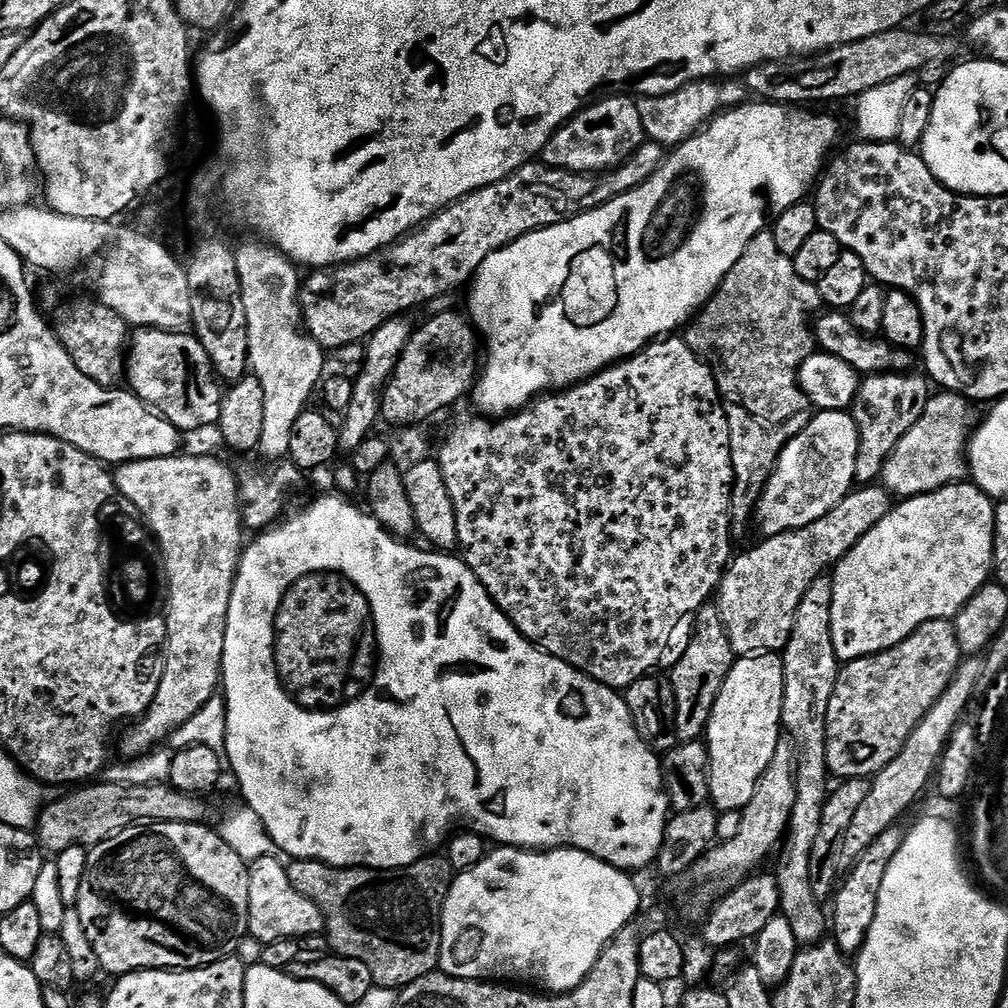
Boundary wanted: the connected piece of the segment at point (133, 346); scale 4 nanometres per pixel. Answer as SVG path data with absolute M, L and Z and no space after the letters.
M161 328L135 329L126 345L126 384L138 399L155 408L175 428L179 428L181 433L196 432L199 428L210 427L211 424L212 427L219 425L221 381L217 377L206 350L202 350L202 342L198 342L195 335L187 331L167 332Z

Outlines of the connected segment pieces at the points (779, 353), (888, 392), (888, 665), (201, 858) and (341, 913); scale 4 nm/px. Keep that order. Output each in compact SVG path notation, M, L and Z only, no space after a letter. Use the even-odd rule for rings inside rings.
M765 230L748 243L742 258L734 262L734 270L726 274L720 289L691 317L686 328L688 333L683 333L682 338L690 350L694 350L698 359L705 360L712 367L720 400L730 422L730 454L734 470L730 515L737 525L747 520L749 523L750 513L760 500L781 450L808 425L813 407L800 389L798 373L800 363L814 351L810 317L821 304L819 287L798 278L792 257L782 254L771 231Z
M915 371L907 372L874 372L865 375L860 382L851 406L852 417L858 426L858 462L854 462L856 484L872 486L881 479L886 458L898 442L922 418L926 402L930 395L930 384L923 375L915 376Z
M931 620L918 626L910 638L890 650L847 661L836 679L826 714L826 762L829 773L844 780L871 778L882 770L882 766L894 762L902 746L906 746L906 738L914 732L914 726L918 726L930 706L934 706L934 702L942 696L942 690L946 690L961 663L962 653L952 620Z
M148 822L143 826L133 826L103 840L101 844L94 844L88 848L88 861L82 878L82 886L78 890L78 902L75 908L82 922L82 929L90 940L90 945L98 956L101 969L109 972L112 978L119 978L131 972L143 972L145 968L205 968L231 956L237 951L237 944L248 931L248 903L250 902L249 865L245 863L221 838L215 827L207 828L204 822L183 824L182 822Z
M429 854L422 857L418 862L414 862L405 868L335 868L329 864L323 864L317 860L292 860L287 865L290 886L294 890L301 892L306 898L310 898L322 910L324 915L324 932L328 938L328 947L337 956L346 958L358 958L358 962L363 962L370 969L372 982L378 988L402 989L407 984L413 984L418 978L426 974L437 971L440 967L440 911L444 908L444 903L448 897L448 891L454 879L452 867L443 855Z

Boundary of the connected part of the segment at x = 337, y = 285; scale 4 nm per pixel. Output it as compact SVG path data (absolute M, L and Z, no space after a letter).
M646 142L633 156L628 160L622 162L617 168L609 168L605 172L599 174L594 172L567 172L564 168L549 168L543 162L533 162L531 164L523 164L517 172L512 172L506 178L502 178L500 182L494 182L490 186L486 186L477 192L471 192L468 196L463 196L462 199L456 200L448 208L444 208L436 215L424 221L419 228L413 228L407 236L401 236L399 240L393 241L392 244L387 244L381 248L379 252L371 252L369 256L363 256L360 260L351 260L348 264L338 264L331 268L317 268L309 271L303 277L300 285L300 315L302 317L303 327L306 329L309 336L314 342L318 342L321 348L331 350L331 348L344 348L347 344L356 344L359 342L367 341L368 337L376 331L378 326L382 326L387 320L392 320L401 314L411 313L411 308L416 308L419 304L424 304L427 300L436 300L439 296L444 296L447 292L455 290L459 284L464 285L475 275L477 269L480 268L482 262L486 262L486 258L490 254L494 254L499 248L505 248L510 242L514 242L518 238L522 238L531 232L537 232L539 228L549 228L555 224L561 224L567 220L572 220L576 216L581 216L584 212L594 210L598 206L602 206L606 202L610 202L616 196L626 194L630 190L634 190L639 184L644 182L658 168L660 163L663 162L666 155L666 148L663 144L655 142Z

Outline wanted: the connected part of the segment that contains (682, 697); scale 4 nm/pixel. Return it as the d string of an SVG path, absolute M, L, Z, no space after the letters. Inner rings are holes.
M705 606L696 613L692 641L684 648L680 661L672 668L670 679L674 690L674 726L677 741L700 740L705 735L714 702L726 682L734 663L734 653L720 612L714 606Z

